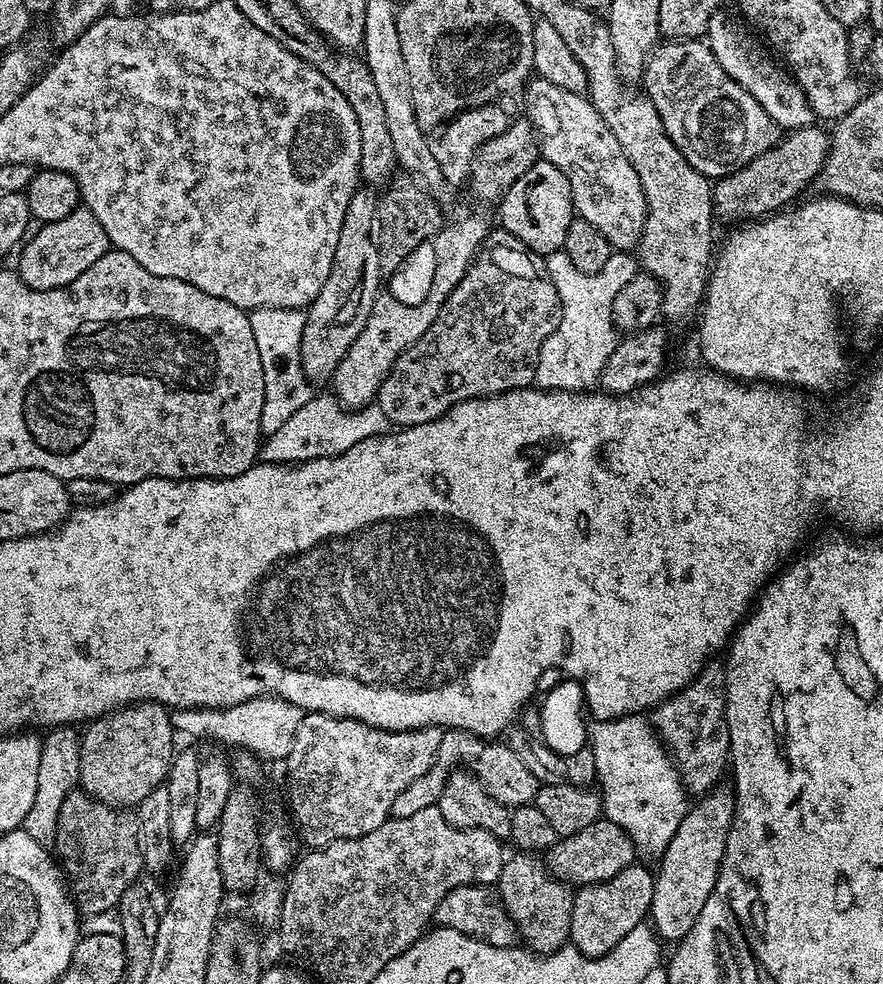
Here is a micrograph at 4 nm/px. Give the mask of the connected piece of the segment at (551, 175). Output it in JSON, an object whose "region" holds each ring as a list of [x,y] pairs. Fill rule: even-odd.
{"region":[[[540,158],[506,191],[498,201],[500,224],[503,231],[514,234],[531,252],[547,258],[552,252],[563,249],[566,242],[566,230],[574,218],[572,191],[570,182],[558,166]]]}

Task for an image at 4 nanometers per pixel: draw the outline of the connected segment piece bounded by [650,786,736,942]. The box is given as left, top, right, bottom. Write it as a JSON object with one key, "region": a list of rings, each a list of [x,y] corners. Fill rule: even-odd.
{"region":[[[717,786],[704,793],[689,807],[682,818],[682,826],[674,830],[670,846],[659,857],[660,869],[654,872],[654,898],[650,924],[661,941],[679,942],[698,922],[706,898],[714,892],[720,863],[726,850],[726,838],[730,834],[732,819],[736,813],[736,798],[731,787]]]}

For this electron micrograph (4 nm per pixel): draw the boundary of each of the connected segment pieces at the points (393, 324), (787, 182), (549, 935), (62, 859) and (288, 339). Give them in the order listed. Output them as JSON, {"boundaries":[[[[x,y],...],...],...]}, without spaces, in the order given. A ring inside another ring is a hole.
{"boundaries":[[[[468,216],[465,220],[445,223],[444,227],[432,237],[431,242],[435,253],[434,282],[431,283],[430,294],[426,300],[416,306],[404,306],[389,294],[376,297],[374,310],[362,326],[362,334],[354,338],[354,346],[346,350],[346,358],[336,368],[330,387],[337,400],[349,410],[369,407],[375,401],[378,390],[384,379],[390,374],[394,362],[401,356],[438,318],[446,298],[462,282],[477,253],[487,241],[492,226],[484,216]]],[[[809,126],[806,128],[795,129],[789,138],[781,139],[780,143],[774,145],[770,150],[758,154],[746,166],[742,166],[734,174],[719,177],[715,181],[712,189],[712,210],[717,221],[736,220],[732,222],[756,222],[769,214],[775,214],[787,209],[793,203],[792,199],[807,186],[808,183],[815,181],[820,175],[822,166],[828,157],[828,146],[830,136],[827,131],[816,128],[820,126]]],[[[512,855],[505,859],[498,881],[498,895],[506,906],[506,914],[510,914],[514,922],[517,937],[531,951],[537,954],[557,952],[570,940],[570,914],[574,914],[573,889],[565,881],[556,879],[539,855]]],[[[74,790],[58,810],[54,856],[67,877],[67,887],[81,917],[112,912],[128,887],[141,879],[144,855],[140,849],[139,819],[98,802],[83,790]]],[[[253,308],[248,312],[250,330],[254,330],[254,343],[258,346],[258,358],[262,358],[264,397],[260,430],[270,437],[314,395],[313,381],[302,370],[302,332],[306,326],[306,315],[299,308]]]]}

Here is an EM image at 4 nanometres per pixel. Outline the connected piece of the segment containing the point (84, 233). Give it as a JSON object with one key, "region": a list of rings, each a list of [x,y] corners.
{"region":[[[83,206],[66,214],[62,222],[40,224],[37,229],[37,232],[35,229],[27,237],[26,243],[19,249],[21,252],[18,271],[26,286],[39,292],[54,290],[74,282],[78,274],[90,270],[90,266],[94,266],[94,262],[98,262],[98,258],[102,258],[102,254],[110,250],[108,235],[106,230],[102,230],[102,222],[98,222],[91,210]]]}

